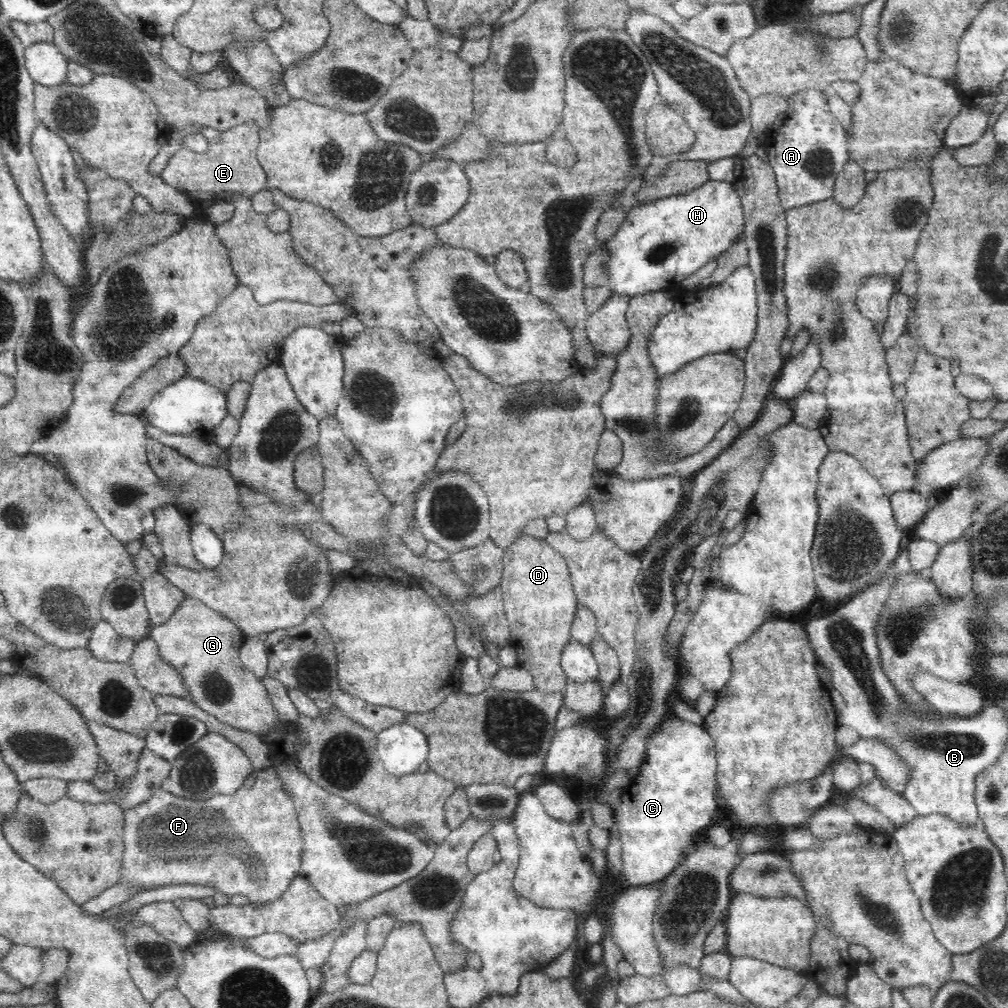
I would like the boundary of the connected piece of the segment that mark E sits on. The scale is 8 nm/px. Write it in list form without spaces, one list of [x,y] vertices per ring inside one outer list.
[[[244,123],[240,127],[221,132],[216,140],[209,143],[206,152],[194,152],[182,145],[180,150],[169,158],[160,174],[162,180],[172,188],[183,192],[195,205],[194,216],[181,217],[182,226],[190,220],[207,222],[208,208],[220,200],[227,201],[228,194],[242,194],[246,198],[267,187],[267,174],[259,163],[256,149],[259,145],[260,128],[254,123]]]

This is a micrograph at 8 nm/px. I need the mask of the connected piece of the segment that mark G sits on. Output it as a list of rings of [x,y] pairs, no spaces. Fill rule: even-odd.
[[[185,594],[174,614],[164,624],[151,627],[149,636],[158,645],[160,657],[178,669],[196,706],[243,732],[252,732],[263,739],[275,736],[278,729],[273,727],[283,721],[265,684],[242,664],[239,650],[246,635],[232,619]]]

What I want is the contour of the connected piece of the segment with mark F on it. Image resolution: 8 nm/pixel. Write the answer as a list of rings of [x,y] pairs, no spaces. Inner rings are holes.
[[[275,767],[264,768],[255,777],[256,783],[250,789],[243,787],[234,795],[210,796],[208,800],[186,800],[185,797],[174,796],[172,793],[168,793],[160,788],[146,802],[125,811],[125,825],[123,828],[125,852],[120,878],[118,878],[117,882],[124,881],[124,883],[130,883],[136,889],[144,887],[144,890],[166,885],[210,885],[210,887],[216,889],[216,892],[220,891],[227,895],[244,895],[248,898],[250,905],[273,903],[289,887],[292,879],[299,875],[303,852],[302,831],[300,831],[295,804],[286,795],[286,789],[282,787],[282,781],[280,781],[280,776]]]

